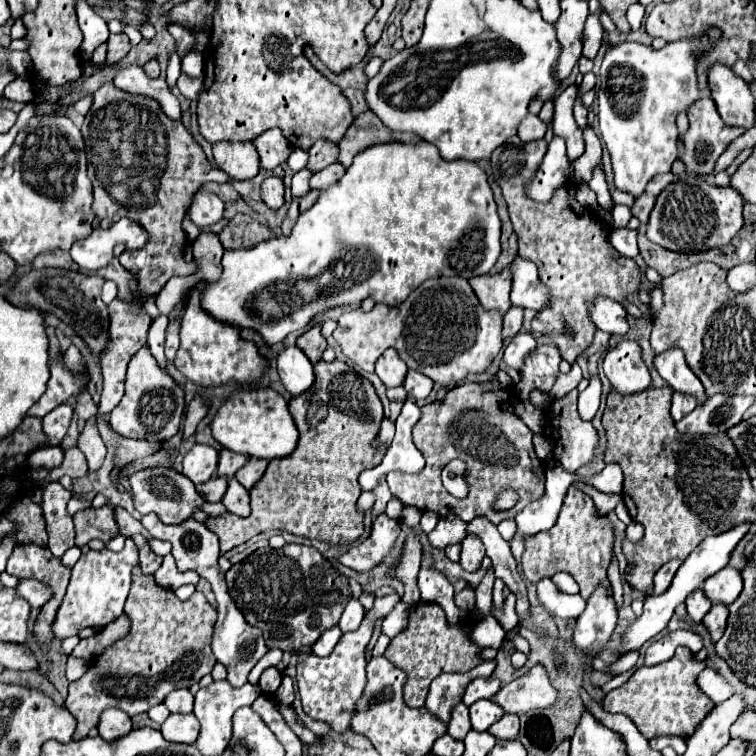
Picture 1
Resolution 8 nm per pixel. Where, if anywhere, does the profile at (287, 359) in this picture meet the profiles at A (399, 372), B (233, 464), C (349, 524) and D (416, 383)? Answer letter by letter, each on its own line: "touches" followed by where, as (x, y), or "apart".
A: apart
B: apart
C: touches (311, 385)
D: apart

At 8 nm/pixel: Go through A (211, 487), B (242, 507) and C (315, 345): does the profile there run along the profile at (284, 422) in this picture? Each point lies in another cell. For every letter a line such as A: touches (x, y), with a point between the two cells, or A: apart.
A: apart
B: apart
C: apart

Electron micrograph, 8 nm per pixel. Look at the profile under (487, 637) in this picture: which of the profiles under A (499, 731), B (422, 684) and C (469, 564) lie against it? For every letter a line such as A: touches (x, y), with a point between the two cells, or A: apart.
A: apart
B: touches (473, 639)
C: apart

